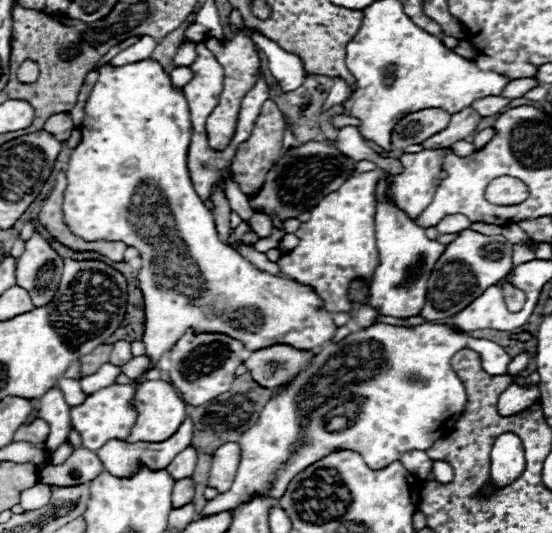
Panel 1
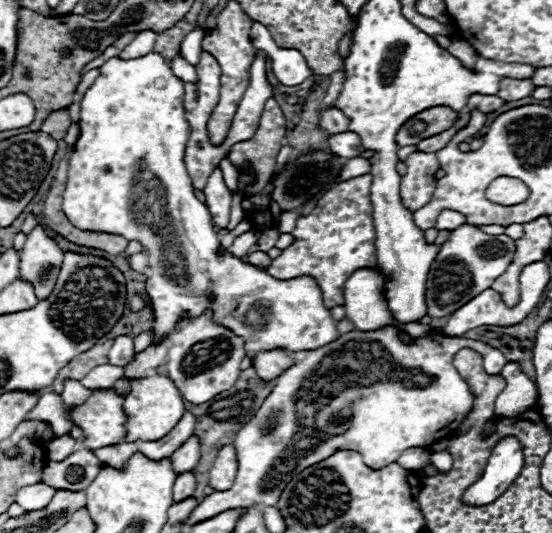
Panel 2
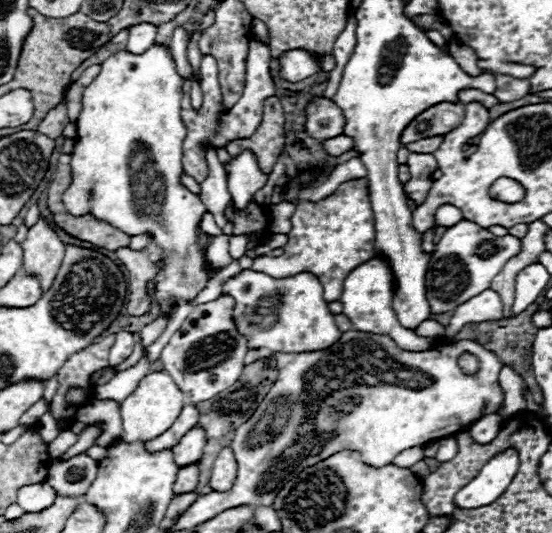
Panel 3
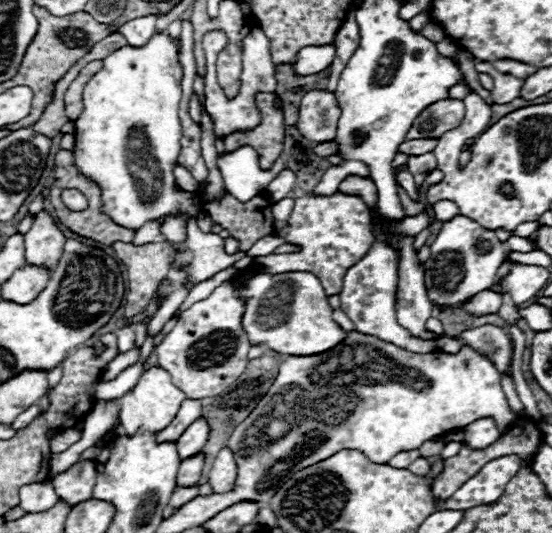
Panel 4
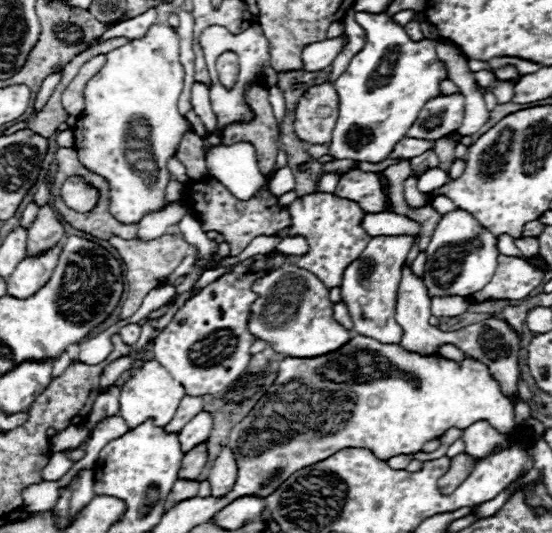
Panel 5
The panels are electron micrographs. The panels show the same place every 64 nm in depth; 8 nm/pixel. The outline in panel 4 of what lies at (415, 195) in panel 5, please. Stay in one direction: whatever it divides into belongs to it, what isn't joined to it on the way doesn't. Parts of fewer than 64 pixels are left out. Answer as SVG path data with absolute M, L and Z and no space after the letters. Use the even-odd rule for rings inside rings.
M408 170L400 172L400 186L410 194L412 200L420 200L420 196L416 192L416 186L414 186L414 178L412 178L412 174Z

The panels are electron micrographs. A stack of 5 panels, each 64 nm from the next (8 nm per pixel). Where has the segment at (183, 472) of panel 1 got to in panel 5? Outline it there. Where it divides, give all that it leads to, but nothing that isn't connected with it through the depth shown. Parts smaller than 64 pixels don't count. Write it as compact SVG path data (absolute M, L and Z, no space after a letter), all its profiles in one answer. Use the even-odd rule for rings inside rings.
M200 412L198 416L194 416L194 420L190 420L190 422L182 428L182 432L180 432L180 436L178 436L178 440L180 440L180 444L182 444L182 452L186 454L186 452L190 452L194 446L206 442L208 436L210 436L210 430L212 430L212 416L210 416L208 412Z

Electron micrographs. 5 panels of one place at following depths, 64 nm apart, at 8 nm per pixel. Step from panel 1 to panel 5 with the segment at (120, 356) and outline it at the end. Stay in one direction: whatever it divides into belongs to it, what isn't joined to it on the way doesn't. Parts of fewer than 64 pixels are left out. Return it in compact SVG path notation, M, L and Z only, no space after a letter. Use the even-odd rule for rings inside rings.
M128 324L128 326L120 328L120 332L118 332L118 334L122 336L124 344L134 346L134 344L136 344L136 340L138 340L138 336L140 336L140 326L138 326L138 324Z

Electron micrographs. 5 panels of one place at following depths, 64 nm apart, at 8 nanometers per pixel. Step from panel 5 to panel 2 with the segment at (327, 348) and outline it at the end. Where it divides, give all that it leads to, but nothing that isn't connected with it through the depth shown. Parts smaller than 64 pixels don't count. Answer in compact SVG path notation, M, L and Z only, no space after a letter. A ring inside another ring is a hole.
M150 52L136 60L110 58L100 66L100 76L88 88L80 108L80 138L74 144L68 162L68 186L64 190L62 210L76 228L118 234L126 240L138 240L144 246L150 270L146 278L146 294L154 314L152 344L174 334L182 314L186 314L182 322L188 322L192 316L200 316L208 308L214 310L214 322L244 338L248 352L274 348L284 348L288 352L316 350L338 338L336 322L330 316L330 310L322 304L322 292L312 278L302 276L278 280L252 264L244 264L242 258L232 252L218 252L220 236L212 228L212 216L206 204L196 198L184 164L184 148L190 136L190 126L184 114L184 82L172 74L160 54ZM218 288L224 292L224 306L210 306L208 296L214 290L218 292Z

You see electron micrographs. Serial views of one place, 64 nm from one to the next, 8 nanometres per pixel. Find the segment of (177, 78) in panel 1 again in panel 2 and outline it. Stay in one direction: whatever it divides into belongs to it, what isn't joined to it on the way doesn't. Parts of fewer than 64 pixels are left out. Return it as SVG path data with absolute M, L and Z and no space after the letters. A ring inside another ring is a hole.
M180 56L174 58L172 70L174 70L174 76L176 76L176 78L182 78L182 82L197 82L196 68L194 68L192 64L188 64L186 60L182 60Z

